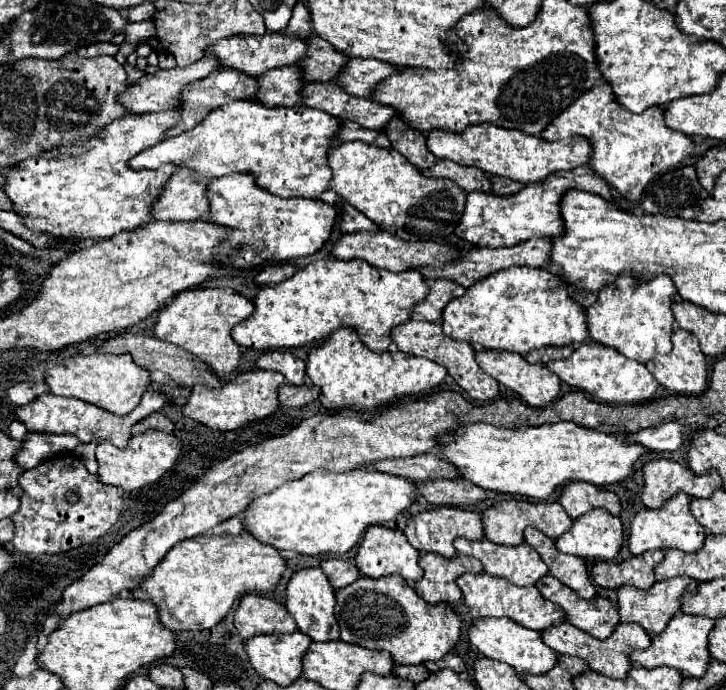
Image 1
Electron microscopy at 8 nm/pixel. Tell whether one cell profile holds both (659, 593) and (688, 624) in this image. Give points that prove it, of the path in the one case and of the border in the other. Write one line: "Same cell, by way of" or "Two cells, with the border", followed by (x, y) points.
Two cells, with the border (650, 636), (662, 633), (665, 630), (665, 627), (667, 627), (667, 623), (669, 623), (669, 621), (671, 620), (671, 617), (680, 612)

